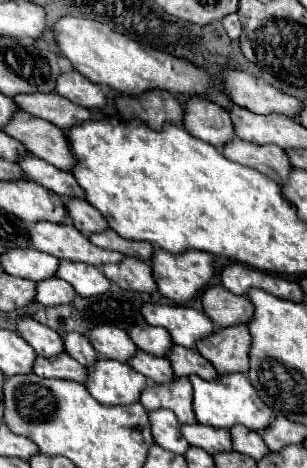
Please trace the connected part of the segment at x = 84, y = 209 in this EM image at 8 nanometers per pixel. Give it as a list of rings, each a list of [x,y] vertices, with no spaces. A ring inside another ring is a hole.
[[[70,199],[66,203],[66,209],[68,209],[68,215],[72,217],[74,227],[80,233],[92,235],[92,233],[108,231],[108,225],[106,225],[104,217],[100,217],[100,213],[96,213],[96,209],[92,209],[92,205],[88,205],[88,201]]]

